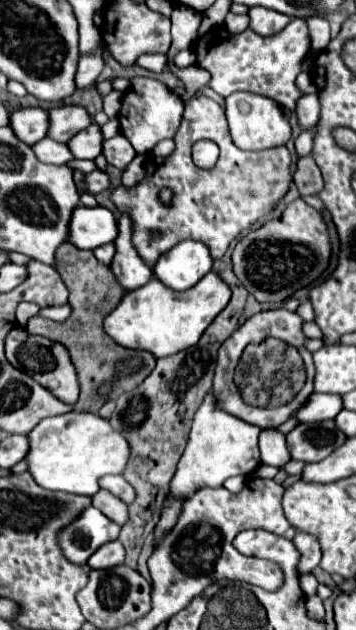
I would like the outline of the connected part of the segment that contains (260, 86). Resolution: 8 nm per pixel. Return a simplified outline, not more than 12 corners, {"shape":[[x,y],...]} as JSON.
{"shape":[[304,19],[262,37],[212,27],[196,65],[222,97],[248,91],[294,111],[310,49]]}

